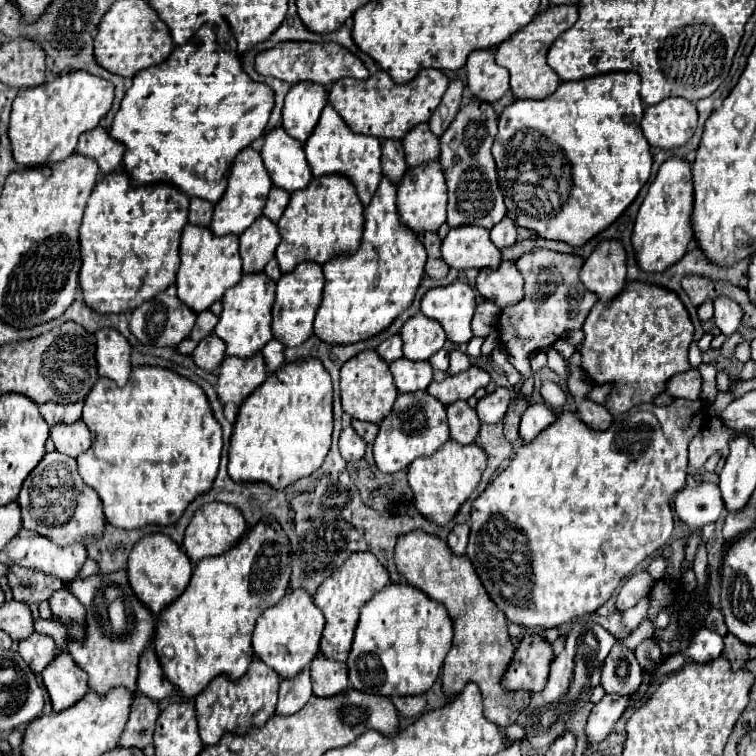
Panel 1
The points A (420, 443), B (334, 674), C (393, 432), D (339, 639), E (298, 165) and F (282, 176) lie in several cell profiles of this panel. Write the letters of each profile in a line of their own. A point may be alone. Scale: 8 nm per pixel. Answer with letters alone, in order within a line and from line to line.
A C
B
D
E F

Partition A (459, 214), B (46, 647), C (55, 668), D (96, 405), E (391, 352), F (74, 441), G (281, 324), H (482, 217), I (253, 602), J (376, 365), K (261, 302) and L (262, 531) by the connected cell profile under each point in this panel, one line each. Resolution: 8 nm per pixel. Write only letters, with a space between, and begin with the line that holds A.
A H
B
C
D
E
F
G
I L
J
K

